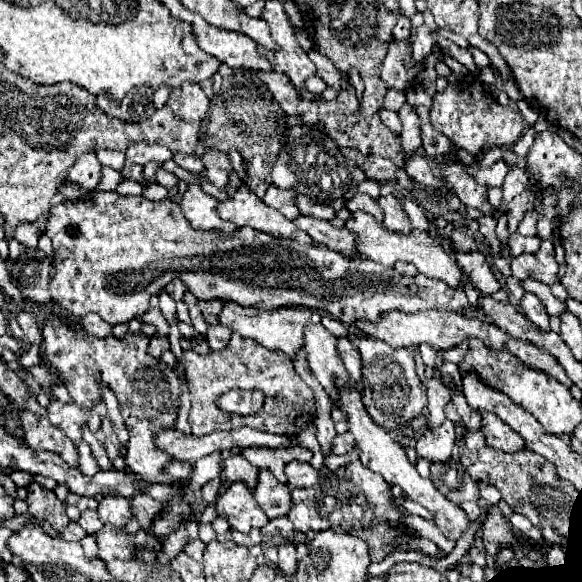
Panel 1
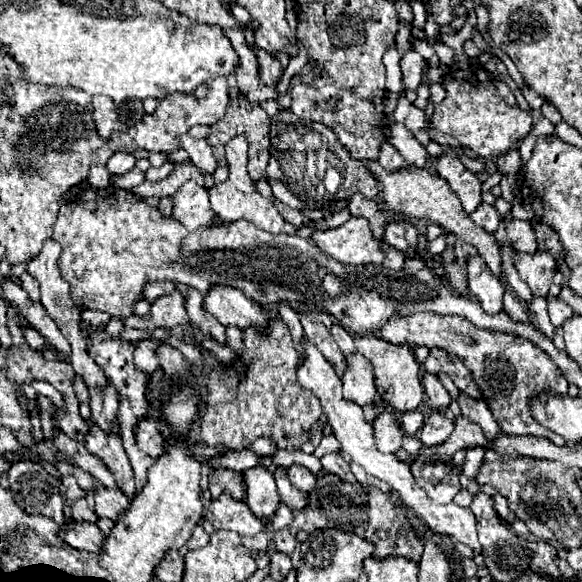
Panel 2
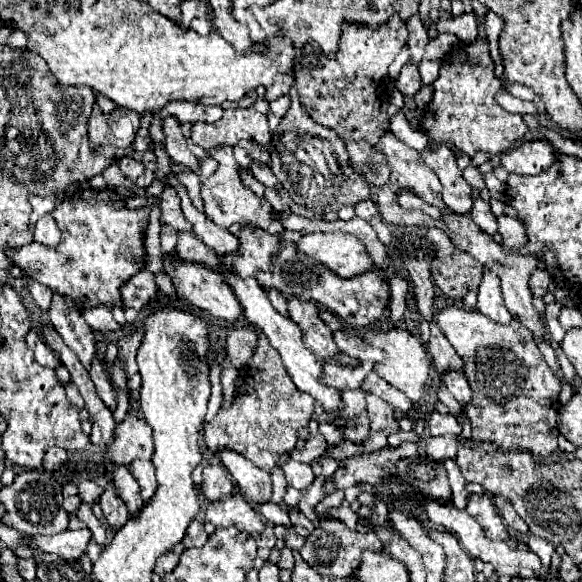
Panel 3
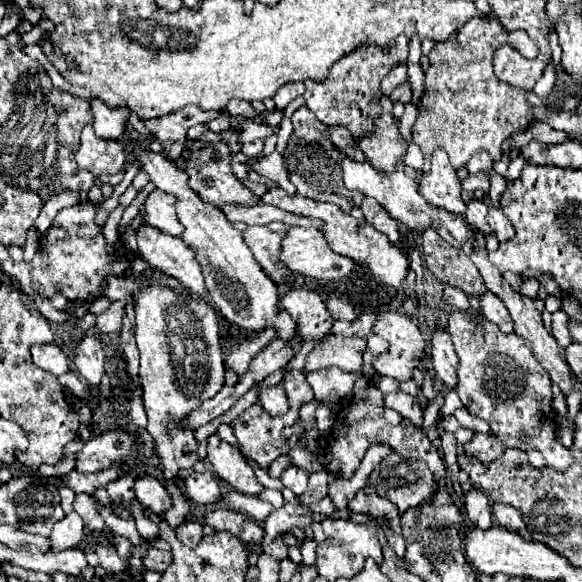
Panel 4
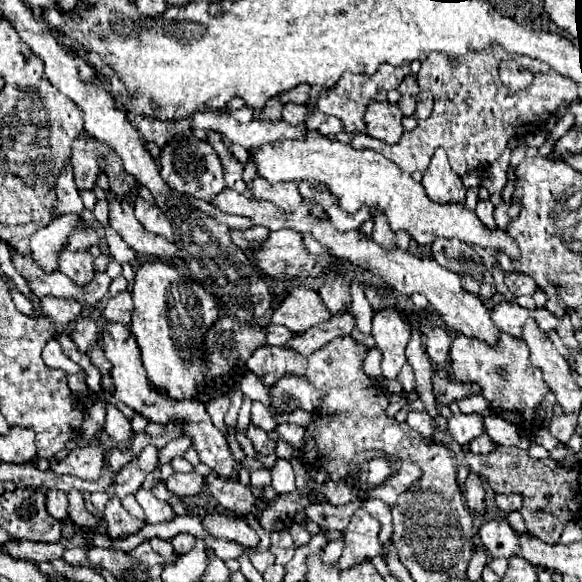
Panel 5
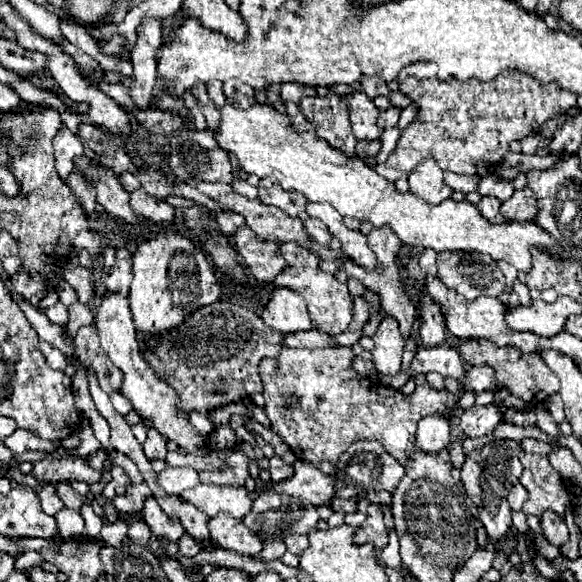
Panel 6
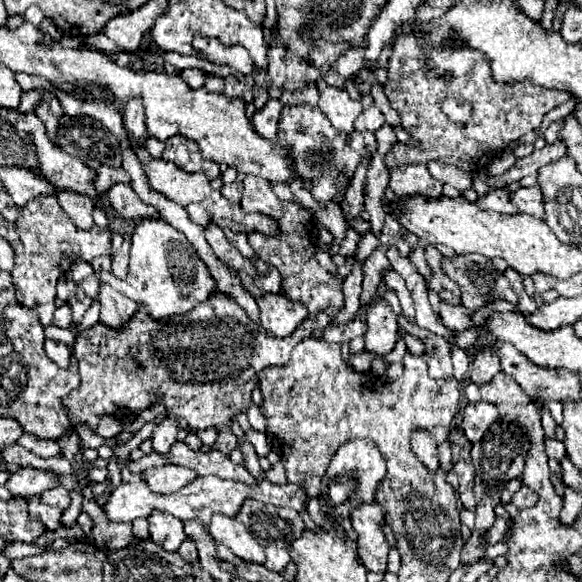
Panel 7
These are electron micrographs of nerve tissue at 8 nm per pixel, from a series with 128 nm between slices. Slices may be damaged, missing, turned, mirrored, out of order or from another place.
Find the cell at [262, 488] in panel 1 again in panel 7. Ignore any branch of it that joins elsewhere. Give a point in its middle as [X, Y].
[116, 308]

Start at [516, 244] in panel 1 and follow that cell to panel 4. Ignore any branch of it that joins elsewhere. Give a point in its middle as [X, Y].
[496, 219]

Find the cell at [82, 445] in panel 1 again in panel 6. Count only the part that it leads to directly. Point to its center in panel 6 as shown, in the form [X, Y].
[6, 345]

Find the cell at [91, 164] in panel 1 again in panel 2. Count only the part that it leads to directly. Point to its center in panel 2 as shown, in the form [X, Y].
[100, 178]

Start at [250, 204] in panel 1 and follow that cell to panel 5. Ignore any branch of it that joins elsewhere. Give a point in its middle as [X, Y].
[186, 165]

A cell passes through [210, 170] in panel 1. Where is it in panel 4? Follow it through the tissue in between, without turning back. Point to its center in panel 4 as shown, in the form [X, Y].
[172, 129]

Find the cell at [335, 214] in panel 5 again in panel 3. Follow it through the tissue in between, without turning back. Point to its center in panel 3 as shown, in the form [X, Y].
[312, 162]

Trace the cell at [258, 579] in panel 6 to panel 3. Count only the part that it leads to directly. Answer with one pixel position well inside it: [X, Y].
[286, 562]

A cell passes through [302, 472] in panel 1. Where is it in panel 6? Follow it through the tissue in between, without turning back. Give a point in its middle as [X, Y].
[280, 471]

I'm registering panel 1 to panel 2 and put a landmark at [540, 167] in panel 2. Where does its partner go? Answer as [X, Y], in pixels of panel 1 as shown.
[536, 169]

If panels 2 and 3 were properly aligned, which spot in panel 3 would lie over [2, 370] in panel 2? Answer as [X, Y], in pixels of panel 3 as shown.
[11, 381]

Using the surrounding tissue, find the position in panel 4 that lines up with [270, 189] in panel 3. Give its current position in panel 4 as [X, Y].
[273, 187]

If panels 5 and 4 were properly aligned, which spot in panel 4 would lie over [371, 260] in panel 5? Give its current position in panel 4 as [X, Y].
[365, 260]

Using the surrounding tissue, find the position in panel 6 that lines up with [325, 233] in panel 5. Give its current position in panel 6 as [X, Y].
[317, 235]

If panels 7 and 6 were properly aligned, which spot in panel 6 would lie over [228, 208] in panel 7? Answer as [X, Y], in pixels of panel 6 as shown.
[239, 209]

